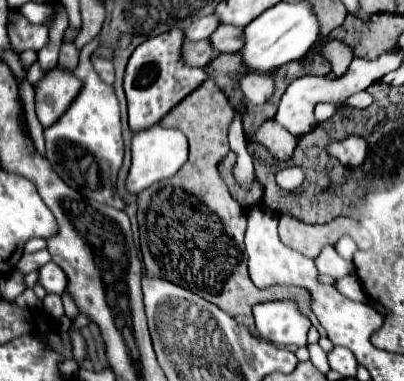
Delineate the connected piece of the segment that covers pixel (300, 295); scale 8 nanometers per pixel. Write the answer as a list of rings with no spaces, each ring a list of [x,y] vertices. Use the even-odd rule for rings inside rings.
[[[207,78],[161,120],[163,128],[179,128],[189,140],[189,160],[181,166],[179,174],[169,180],[169,186],[185,190],[189,196],[197,198],[201,206],[195,206],[191,210],[175,210],[175,206],[171,206],[171,200],[167,200],[167,208],[145,206],[157,208],[161,210],[161,214],[143,214],[143,194],[139,194],[137,222],[143,264],[147,268],[147,274],[169,280],[205,298],[233,318],[251,316],[251,308],[259,302],[275,302],[285,298],[293,300],[299,310],[309,316],[309,298],[303,290],[281,290],[279,286],[259,290],[247,274],[247,258],[243,250],[247,214],[231,198],[227,184],[217,172],[219,160],[223,160],[225,154],[230,152],[228,128],[234,114],[235,109],[225,98],[225,94],[215,86],[215,82],[211,82],[211,78]]]

